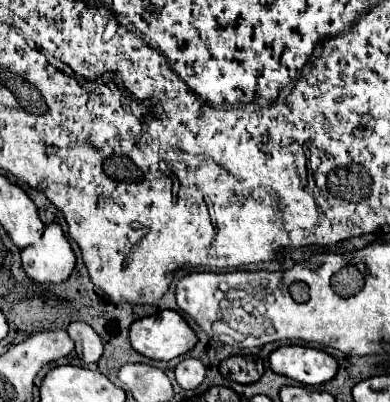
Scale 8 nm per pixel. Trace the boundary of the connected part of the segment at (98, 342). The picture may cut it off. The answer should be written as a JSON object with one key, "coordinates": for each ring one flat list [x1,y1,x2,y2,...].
{"coordinates":[[82,321,70,323,68,335,76,343,76,353,84,363,96,363,102,357,102,351,104,351,102,339,96,335,92,327,88,327,88,323,82,323]]}

